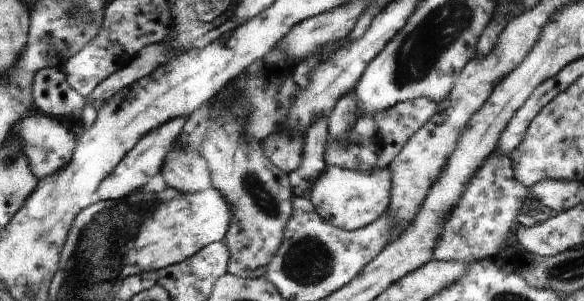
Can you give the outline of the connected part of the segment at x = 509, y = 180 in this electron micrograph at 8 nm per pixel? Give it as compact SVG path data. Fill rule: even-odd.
M496 149L475 172L475 177L471 178L453 213L445 218L438 242L435 244L434 259L463 262L468 265L473 261L497 256L505 248L511 226L515 224L515 218L521 206L525 204L527 196L529 190L514 176L511 158Z

